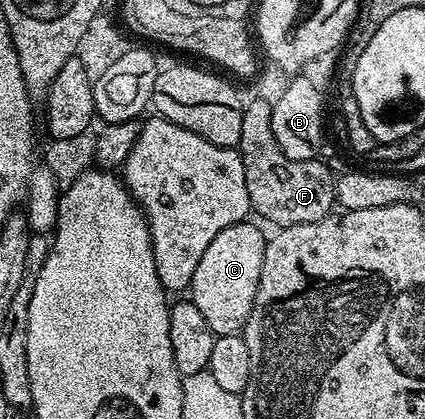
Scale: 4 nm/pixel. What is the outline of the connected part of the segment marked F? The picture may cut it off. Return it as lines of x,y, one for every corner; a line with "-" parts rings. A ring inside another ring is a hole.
255,96
245,104
241,136
236,150
242,157
246,189
252,211
274,227
309,224
333,214
337,206
334,171
319,158
290,159
282,152
272,129
272,103
269,98

